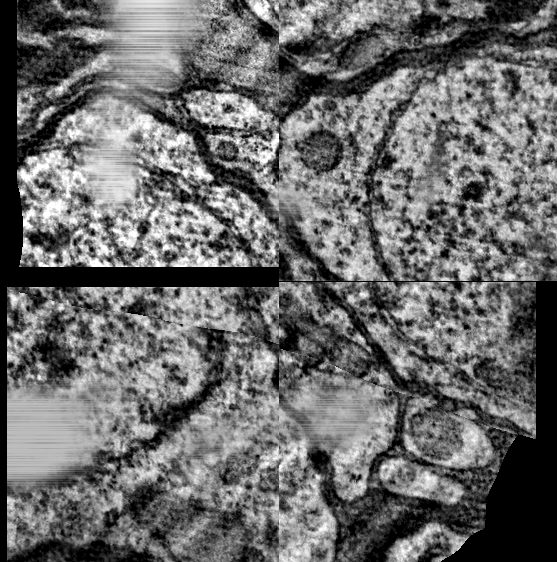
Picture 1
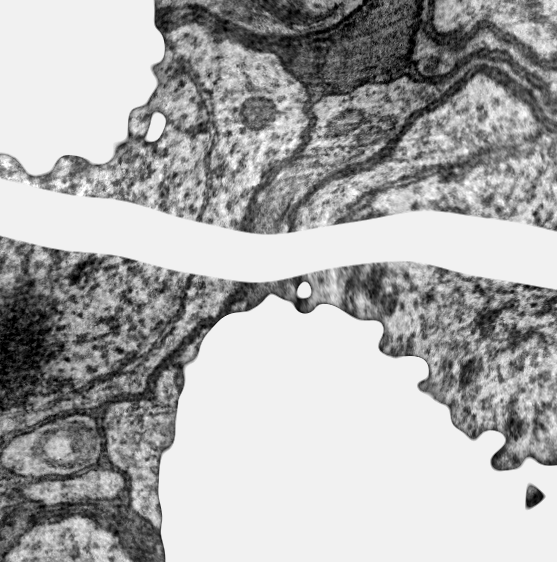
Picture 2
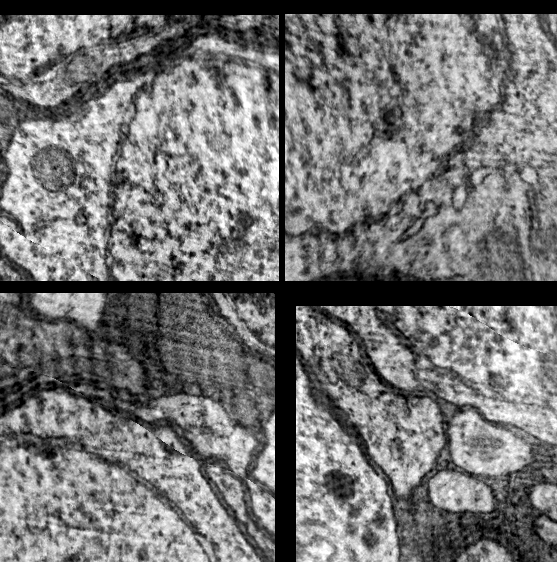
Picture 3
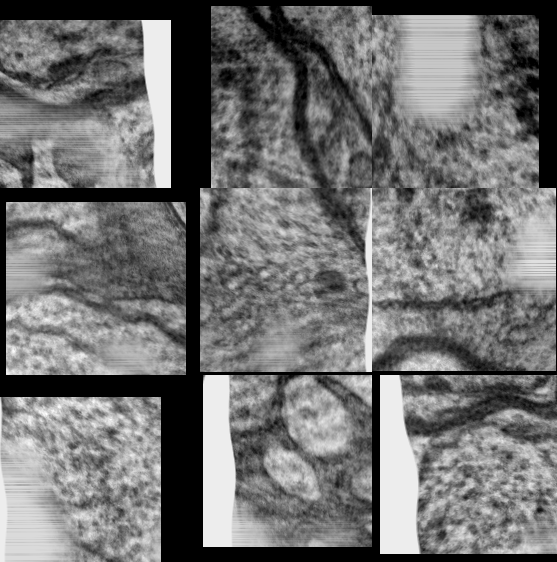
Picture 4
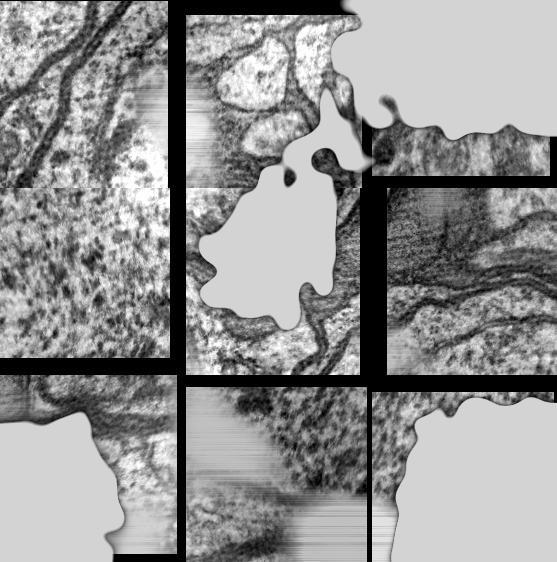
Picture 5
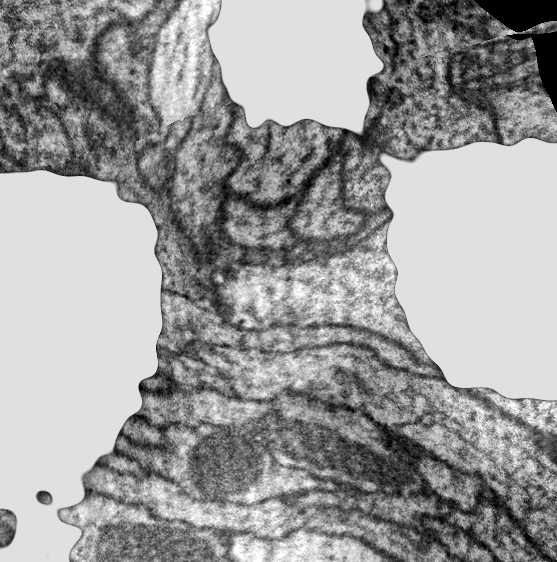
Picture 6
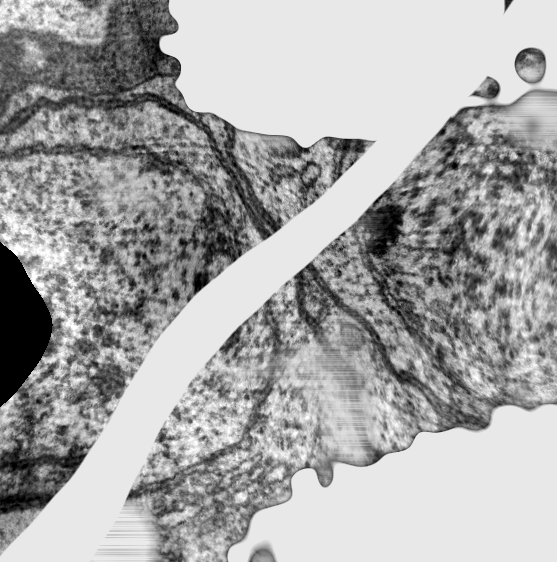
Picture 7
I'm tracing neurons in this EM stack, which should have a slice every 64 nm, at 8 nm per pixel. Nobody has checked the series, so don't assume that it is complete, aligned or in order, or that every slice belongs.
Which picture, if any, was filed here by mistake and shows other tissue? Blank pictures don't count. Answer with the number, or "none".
6

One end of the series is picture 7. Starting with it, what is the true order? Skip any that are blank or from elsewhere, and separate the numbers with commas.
7, 4, 5, 3, 1, 2

